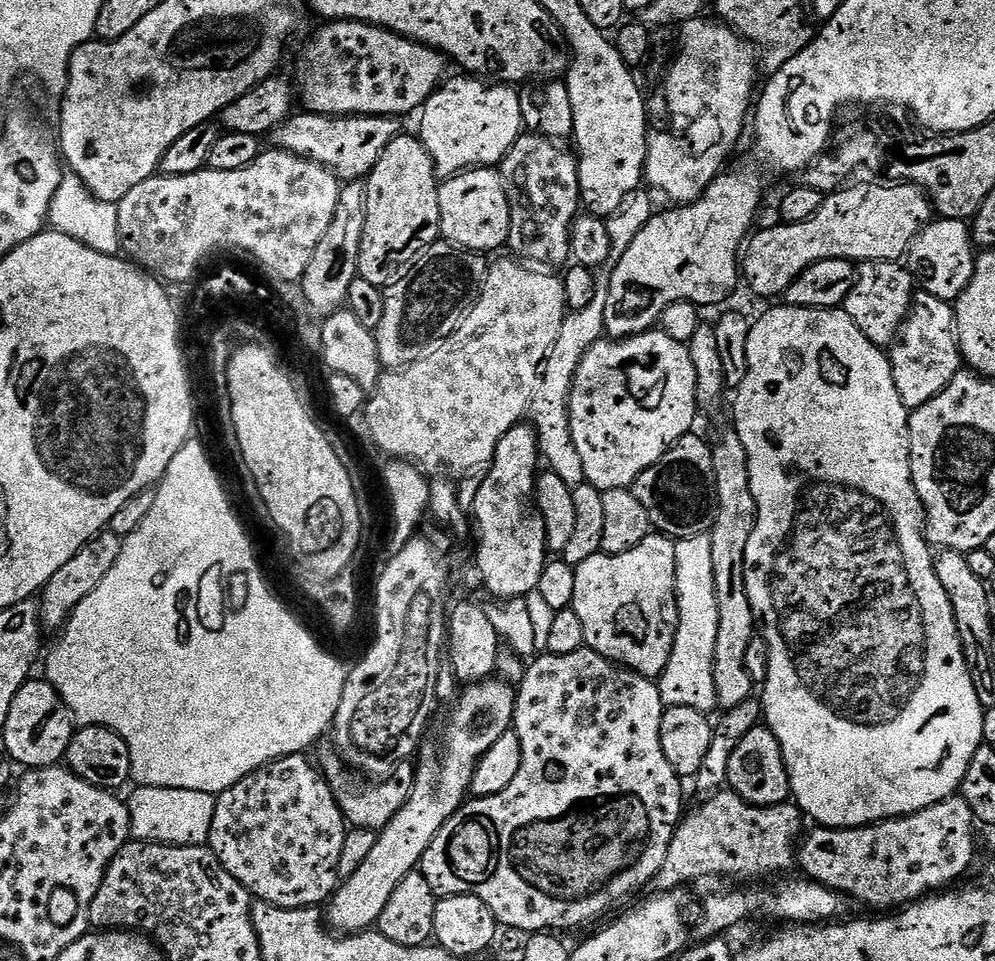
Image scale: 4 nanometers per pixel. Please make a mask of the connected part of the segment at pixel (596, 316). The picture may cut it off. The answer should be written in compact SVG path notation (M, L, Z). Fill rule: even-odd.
M601 271L596 276L596 293L590 306L586 306L582 310L571 310L565 315L562 330L558 330L558 338L548 352L548 359L542 365L542 375L538 381L536 395L532 397L530 423L536 429L543 463L554 474L558 474L558 478L562 478L562 482L566 482L571 489L585 483L585 479L582 458L578 458L578 446L574 446L574 438L570 430L568 399L572 393L578 366L582 362L582 358L586 358L586 350L590 350L590 346L594 346L594 342L605 339L606 298L611 277L611 271Z

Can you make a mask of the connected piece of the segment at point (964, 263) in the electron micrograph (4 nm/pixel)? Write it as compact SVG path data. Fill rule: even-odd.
M936 218L929 222L910 242L906 267L913 281L923 291L934 294L934 298L954 302L970 286L974 274L977 253L974 249L971 227L962 220Z

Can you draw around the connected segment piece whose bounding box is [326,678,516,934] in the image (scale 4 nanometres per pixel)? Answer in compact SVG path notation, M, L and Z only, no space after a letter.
M499 678L481 680L478 684L467 685L450 709L452 721L444 732L444 757L440 760L439 754L428 747L419 753L420 765L417 763L414 768L410 798L390 823L379 829L377 842L363 859L362 866L337 887L327 905L326 920L333 929L344 934L371 929L398 882L402 882L406 874L419 869L420 859L426 854L430 842L434 842L438 830L442 830L445 822L465 803L476 764L486 750L502 738L502 734L513 731L516 688Z

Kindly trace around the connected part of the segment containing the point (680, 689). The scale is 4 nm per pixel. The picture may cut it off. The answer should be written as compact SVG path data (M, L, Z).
M699 532L696 536L675 541L676 601L678 630L674 650L666 670L658 678L660 697L665 706L690 706L705 714L717 711L714 690L714 642L718 642L718 594L714 590L714 554L711 535Z

